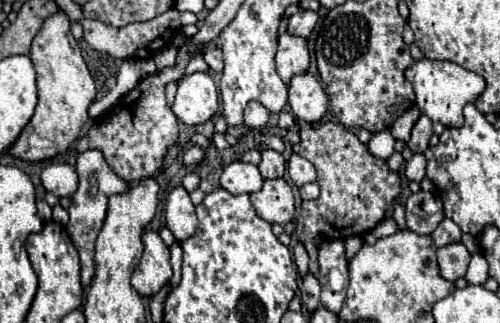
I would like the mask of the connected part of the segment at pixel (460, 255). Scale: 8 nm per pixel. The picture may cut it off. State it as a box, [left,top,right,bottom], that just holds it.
[437,242,471,282]

